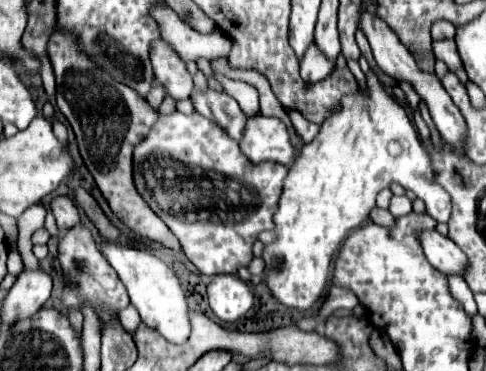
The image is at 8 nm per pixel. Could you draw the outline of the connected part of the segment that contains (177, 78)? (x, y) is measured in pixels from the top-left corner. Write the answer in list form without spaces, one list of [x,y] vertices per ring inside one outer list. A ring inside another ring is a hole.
[[[163,38],[153,40],[151,44],[151,64],[153,64],[155,78],[167,88],[167,92],[175,100],[189,98],[189,92],[193,88],[191,74],[187,72],[181,56]]]

